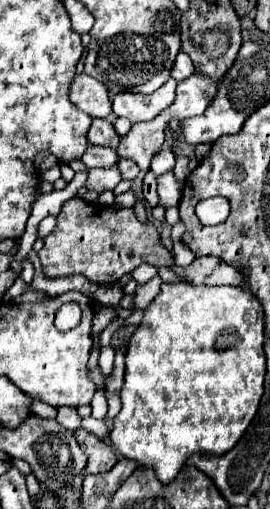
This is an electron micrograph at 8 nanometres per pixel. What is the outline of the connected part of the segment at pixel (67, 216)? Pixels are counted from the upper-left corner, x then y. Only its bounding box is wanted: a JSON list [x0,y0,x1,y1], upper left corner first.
[38,197,174,285]

